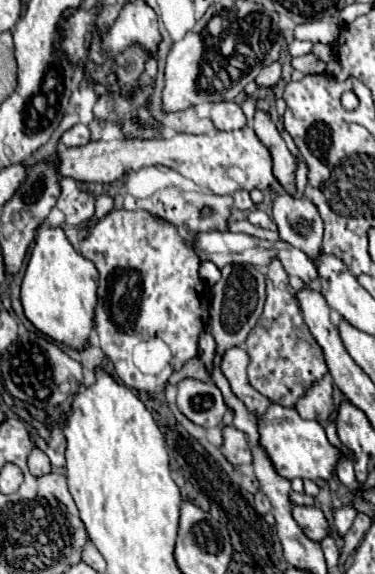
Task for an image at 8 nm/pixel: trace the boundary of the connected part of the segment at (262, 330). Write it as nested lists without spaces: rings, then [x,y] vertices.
[[[271,259],[269,265],[267,265],[267,301],[265,301],[265,309],[263,309],[257,325],[253,327],[251,335],[247,337],[245,347],[247,347],[247,353],[251,357],[251,363],[249,363],[249,381],[251,381],[251,385],[259,393],[269,397],[273,403],[293,407],[295,401],[311,387],[311,383],[319,381],[327,373],[327,365],[325,365],[321,347],[317,345],[317,341],[309,333],[305,321],[303,321],[303,315],[301,315],[301,309],[297,307],[295,295],[291,291],[287,291],[285,281],[287,281],[287,273],[281,267],[279,259]]]

